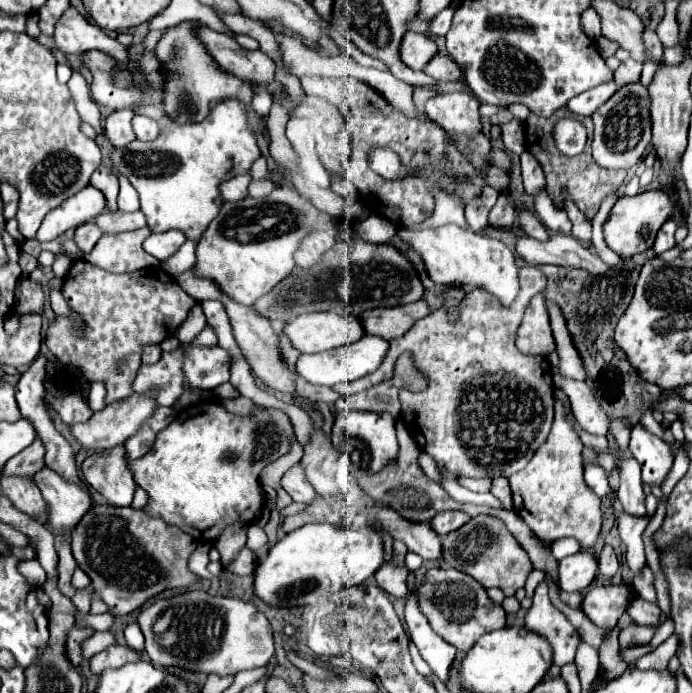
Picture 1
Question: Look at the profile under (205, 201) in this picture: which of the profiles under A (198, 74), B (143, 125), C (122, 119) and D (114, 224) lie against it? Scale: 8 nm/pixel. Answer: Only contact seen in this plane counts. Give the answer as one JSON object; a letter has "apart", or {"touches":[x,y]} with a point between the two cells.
{"A":{"touches":[190,122]},"B":{"touches":[153,139]},"C":{"touches":[123,146]},"D":{"touches":[145,216]}}

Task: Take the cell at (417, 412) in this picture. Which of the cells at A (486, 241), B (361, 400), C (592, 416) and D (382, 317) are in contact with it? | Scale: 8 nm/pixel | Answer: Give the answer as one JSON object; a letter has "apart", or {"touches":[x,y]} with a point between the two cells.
{"A":{"touches":[494,298]},"B":{"touches":[375,385]},"C":{"touches":[551,377]},"D":{"touches":[411,327]}}

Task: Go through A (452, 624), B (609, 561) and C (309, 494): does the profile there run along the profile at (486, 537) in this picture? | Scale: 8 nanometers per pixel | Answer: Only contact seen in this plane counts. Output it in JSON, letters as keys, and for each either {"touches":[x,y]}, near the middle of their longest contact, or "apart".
{"A":{"touches":[465,573]},"B":"apart","C":"apart"}

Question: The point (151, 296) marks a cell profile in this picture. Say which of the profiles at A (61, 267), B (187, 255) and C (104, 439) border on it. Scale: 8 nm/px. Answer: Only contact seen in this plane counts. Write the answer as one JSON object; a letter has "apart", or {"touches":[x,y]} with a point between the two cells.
{"A":{"touches":[68,270]},"B":{"touches":[166,271]},"C":{"touches":[121,399]}}

